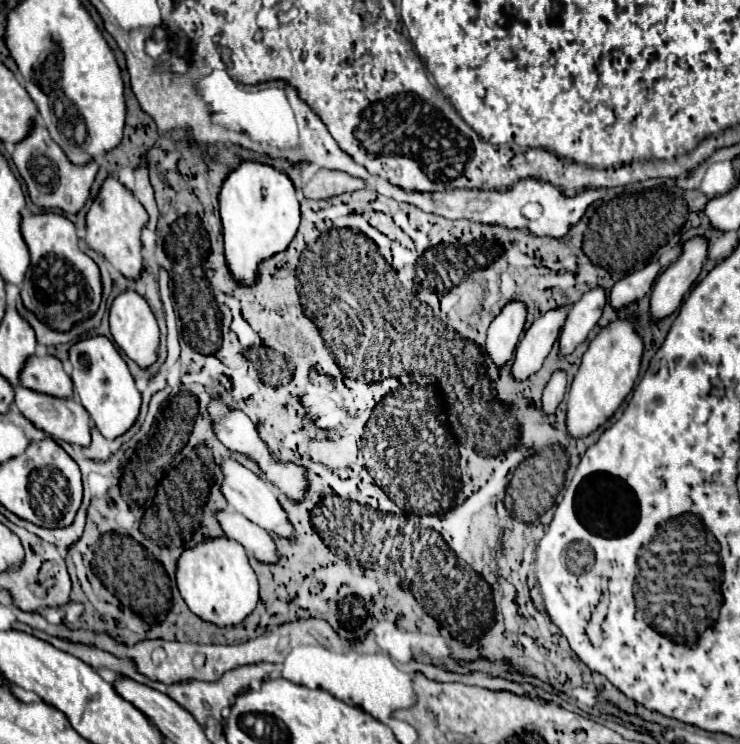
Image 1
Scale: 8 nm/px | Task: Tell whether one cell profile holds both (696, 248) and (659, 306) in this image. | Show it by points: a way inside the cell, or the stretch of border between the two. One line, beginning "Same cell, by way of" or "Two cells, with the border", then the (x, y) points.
Same cell, by way of (683, 276)

